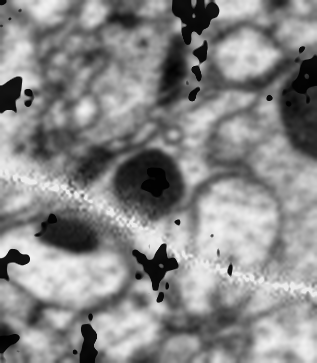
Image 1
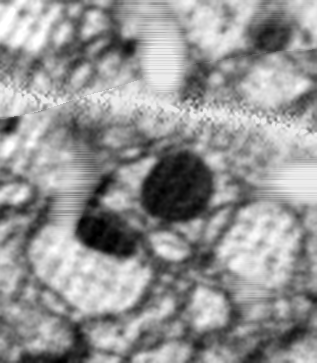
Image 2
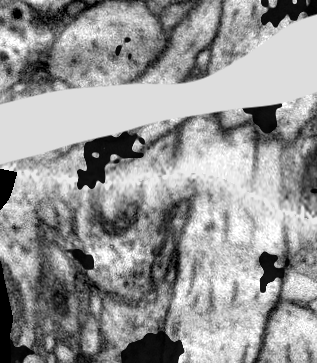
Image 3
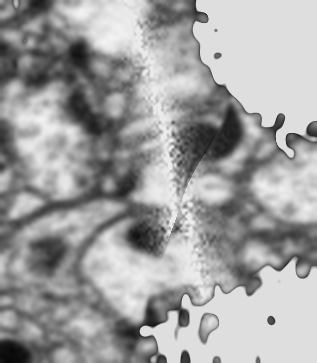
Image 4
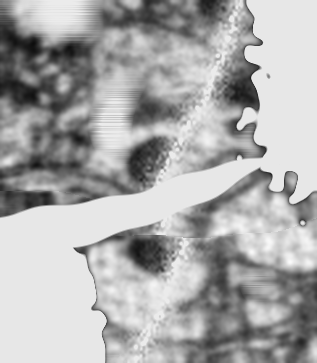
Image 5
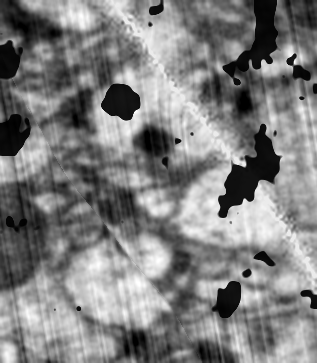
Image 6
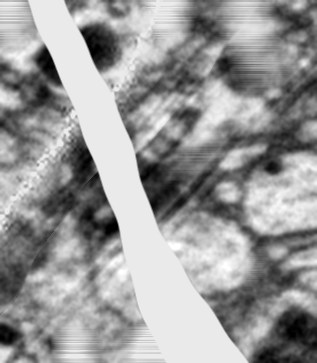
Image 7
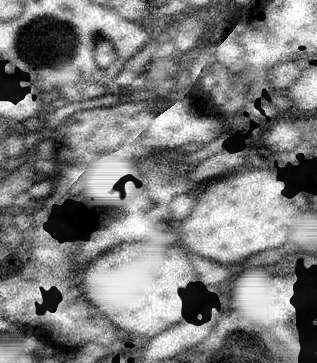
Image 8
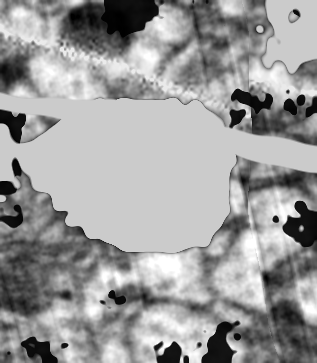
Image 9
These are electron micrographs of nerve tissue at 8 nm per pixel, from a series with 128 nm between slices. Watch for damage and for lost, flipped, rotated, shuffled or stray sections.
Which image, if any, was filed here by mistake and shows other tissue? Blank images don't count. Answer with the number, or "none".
3

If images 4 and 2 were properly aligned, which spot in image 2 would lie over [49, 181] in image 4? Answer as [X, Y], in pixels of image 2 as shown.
[23, 176]

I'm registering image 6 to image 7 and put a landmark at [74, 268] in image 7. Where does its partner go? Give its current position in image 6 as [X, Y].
[62, 288]

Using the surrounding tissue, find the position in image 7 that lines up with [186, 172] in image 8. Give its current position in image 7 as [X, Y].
[236, 155]

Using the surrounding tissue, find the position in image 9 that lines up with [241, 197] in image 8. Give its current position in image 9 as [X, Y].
[266, 202]

